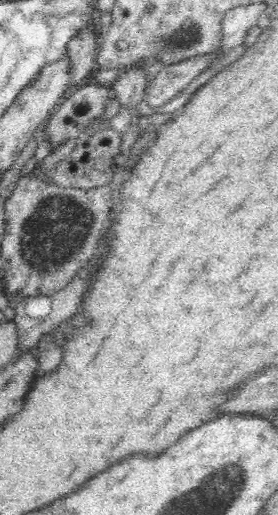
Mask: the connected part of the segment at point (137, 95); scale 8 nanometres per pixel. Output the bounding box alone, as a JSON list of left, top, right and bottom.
[111,65,149,109]

